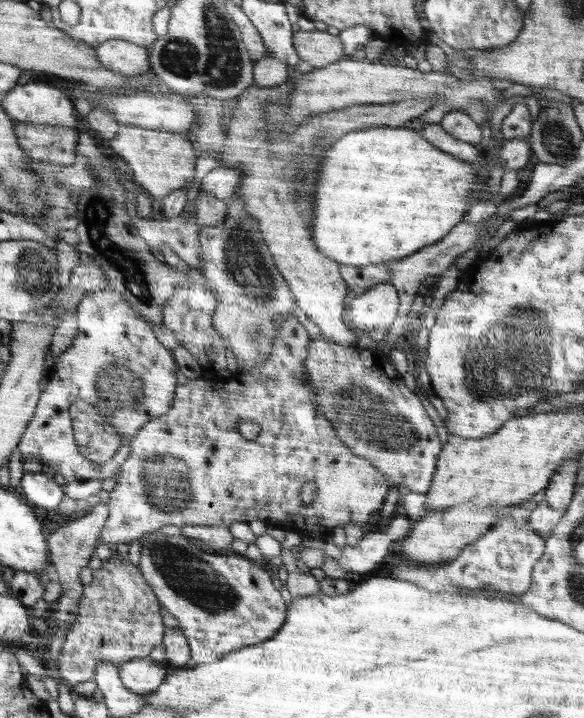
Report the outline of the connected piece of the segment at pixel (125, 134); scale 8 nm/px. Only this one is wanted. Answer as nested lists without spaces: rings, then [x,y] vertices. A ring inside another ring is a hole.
[[[120,124],[118,134],[109,142],[109,147],[123,158],[134,172],[134,182],[146,192],[151,201],[164,202],[172,193],[194,182],[198,154],[193,143],[185,136],[170,132]]]

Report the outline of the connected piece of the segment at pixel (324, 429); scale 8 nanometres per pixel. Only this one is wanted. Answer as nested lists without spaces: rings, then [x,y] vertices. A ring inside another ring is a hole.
[[[288,318],[284,322],[277,322],[277,333],[273,338],[273,345],[266,357],[265,363],[250,370],[238,371],[230,379],[205,380],[203,377],[194,380],[181,380],[178,385],[178,398],[174,397],[174,410],[170,409],[170,414],[162,415],[146,422],[145,426],[131,440],[132,454],[129,461],[125,462],[120,472],[116,474],[116,486],[109,494],[109,514],[108,520],[102,527],[98,545],[110,546],[110,544],[130,544],[136,539],[140,539],[144,534],[153,532],[168,524],[174,524],[182,529],[188,525],[226,525],[229,527],[233,522],[247,522],[252,520],[262,520],[268,524],[281,526],[285,531],[292,531],[299,534],[304,541],[312,538],[327,539],[332,535],[336,526],[345,524],[366,524],[370,516],[384,504],[386,492],[388,492],[388,482],[386,477],[368,459],[354,456],[345,444],[337,437],[335,426],[324,416],[317,413],[317,404],[313,397],[313,390],[305,383],[305,360],[309,356],[310,336],[302,328],[302,324],[294,318]],[[238,420],[252,420],[261,426],[261,431],[255,440],[246,440],[238,429]],[[304,482],[313,482],[316,487],[314,498],[305,503],[300,500],[300,491]]]

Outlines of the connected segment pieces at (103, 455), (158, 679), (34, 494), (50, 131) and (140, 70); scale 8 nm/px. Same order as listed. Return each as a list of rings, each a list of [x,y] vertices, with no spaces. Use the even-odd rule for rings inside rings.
[[[77,400],[68,409],[73,419],[73,434],[82,456],[94,463],[105,463],[120,452],[125,440],[111,424],[104,422],[100,414],[96,414],[96,406]]]
[[[134,659],[117,668],[122,684],[130,692],[142,695],[155,692],[172,673],[167,663]]]
[[[25,472],[18,491],[25,494],[26,500],[32,505],[41,506],[51,512],[58,509],[58,504],[65,495],[60,481],[42,472]]]
[[[19,122],[14,126],[14,132],[22,150],[34,161],[54,164],[58,168],[74,166],[80,161],[75,154],[76,128]]]
[[[122,39],[103,42],[96,47],[102,66],[108,67],[125,79],[149,72],[150,49]]]

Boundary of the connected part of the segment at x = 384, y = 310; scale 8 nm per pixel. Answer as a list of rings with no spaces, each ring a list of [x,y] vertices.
[[[389,284],[373,286],[360,296],[353,296],[348,306],[348,319],[362,334],[376,328],[388,328],[397,321],[400,295],[397,287]]]

